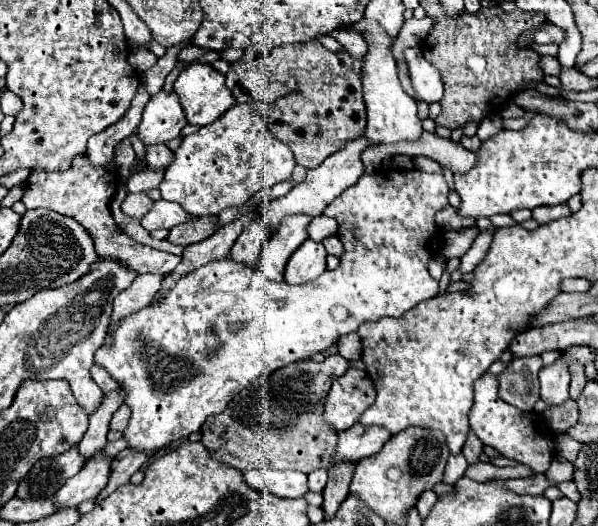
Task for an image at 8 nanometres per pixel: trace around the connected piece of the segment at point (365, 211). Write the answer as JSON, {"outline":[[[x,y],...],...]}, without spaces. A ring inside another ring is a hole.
{"outline":[[[378,170],[372,174],[364,174],[354,186],[350,186],[348,190],[344,190],[338,198],[334,198],[334,202],[330,202],[330,206],[326,206],[324,214],[326,216],[334,216],[338,220],[338,236],[346,248],[346,254],[342,254],[340,258],[340,266],[334,272],[324,272],[318,278],[314,278],[314,282],[306,282],[306,284],[298,284],[298,286],[290,286],[286,282],[270,282],[268,278],[262,278],[262,272],[258,270],[258,264],[254,268],[248,266],[240,266],[238,262],[224,258],[224,260],[216,260],[210,262],[206,266],[200,266],[196,270],[192,270],[190,274],[182,276],[176,286],[172,286],[168,292],[164,292],[160,298],[154,298],[148,306],[140,308],[138,312],[122,318],[114,330],[112,330],[112,344],[106,344],[102,348],[98,348],[94,352],[94,362],[98,366],[102,366],[118,384],[120,388],[126,392],[124,396],[124,404],[130,408],[130,420],[126,430],[122,432],[122,438],[126,440],[126,446],[136,450],[136,452],[144,452],[144,454],[154,454],[158,452],[162,446],[170,444],[172,440],[180,440],[190,436],[192,432],[198,432],[200,426],[204,424],[204,420],[212,414],[220,414],[224,412],[224,408],[228,406],[228,402],[240,394],[242,388],[248,388],[254,380],[258,380],[264,374],[270,374],[282,366],[288,366],[292,362],[310,358],[316,352],[324,352],[326,348],[330,348],[340,336],[356,332],[358,326],[362,322],[368,320],[380,320],[384,316],[402,316],[404,312],[408,312],[410,308],[414,308],[416,304],[420,304],[422,300],[430,300],[438,294],[438,280],[434,280],[428,274],[428,260],[434,254],[432,248],[432,238],[434,242],[438,242],[438,227],[434,222],[434,214],[444,208],[448,204],[448,184],[446,178],[442,174],[430,174],[430,172],[422,172],[422,170]]]}

